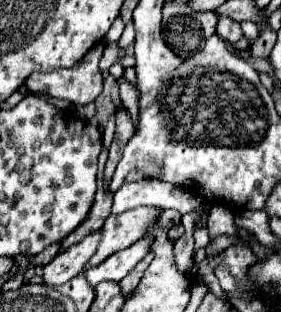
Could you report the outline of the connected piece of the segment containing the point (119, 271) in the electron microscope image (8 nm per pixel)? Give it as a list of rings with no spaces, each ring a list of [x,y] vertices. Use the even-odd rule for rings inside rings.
[[[149,232],[149,234],[143,236],[141,240],[137,240],[133,246],[115,252],[115,254],[109,256],[103,264],[87,268],[87,270],[83,272],[85,278],[87,278],[87,282],[89,282],[91,286],[97,286],[97,284],[103,282],[103,280],[119,282],[119,280],[125,278],[125,276],[133,270],[133,266],[151,250],[151,244],[153,244],[153,232]]]

